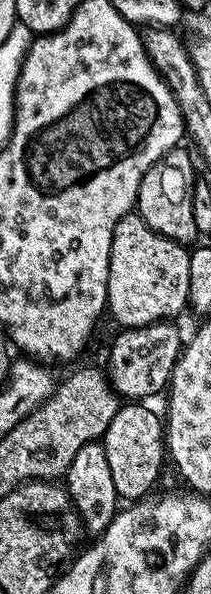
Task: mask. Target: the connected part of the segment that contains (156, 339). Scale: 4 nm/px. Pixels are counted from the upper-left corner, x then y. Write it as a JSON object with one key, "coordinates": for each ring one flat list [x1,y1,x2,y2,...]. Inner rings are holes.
{"coordinates":[[173,321,152,323,146,327,126,327,118,330,109,351,107,374,109,384,125,401,145,401,148,395,157,395,166,390,173,378,177,358,183,350,183,339,178,324]]}

